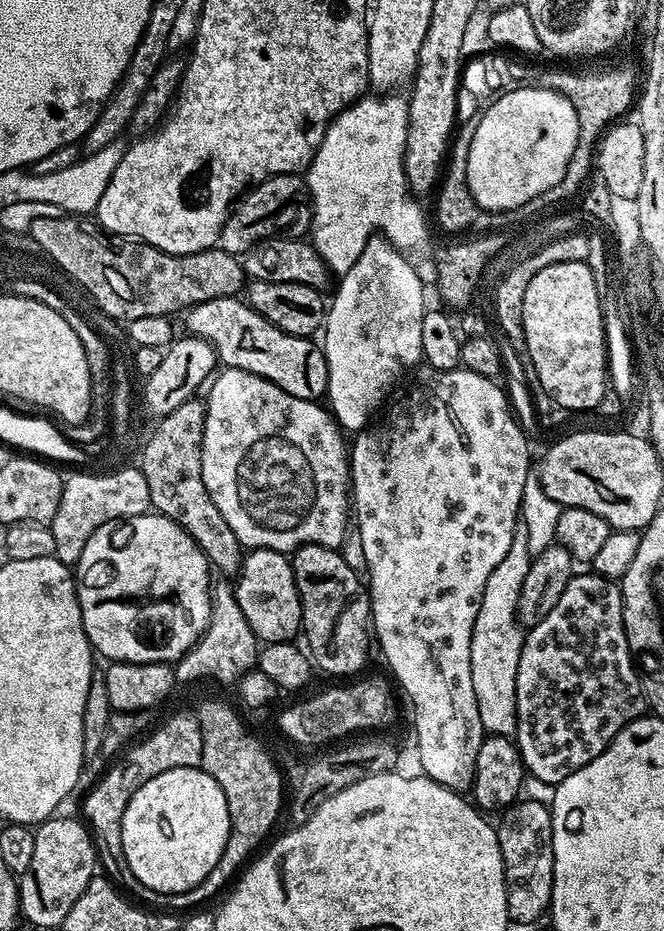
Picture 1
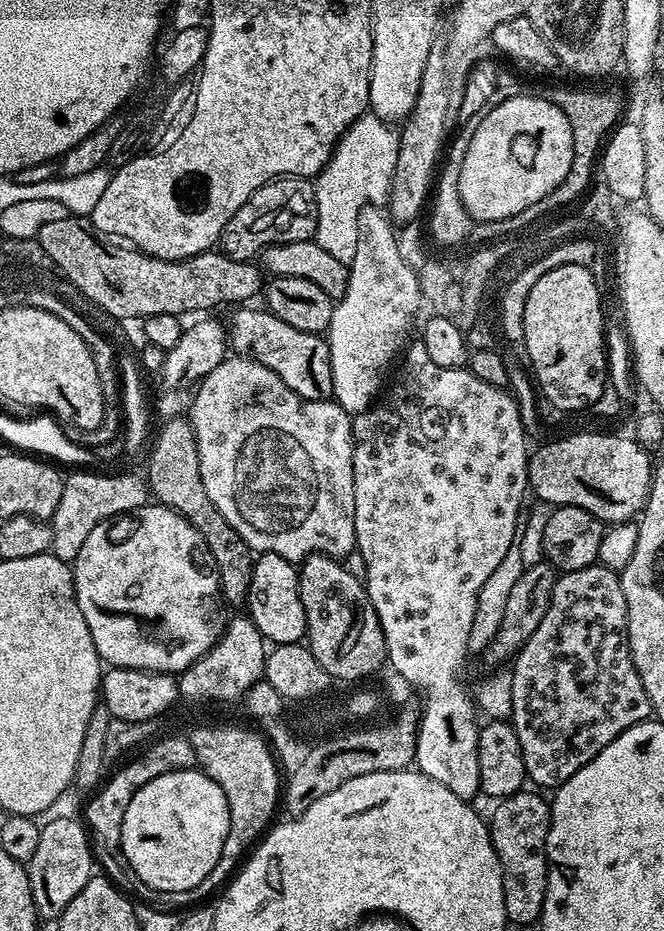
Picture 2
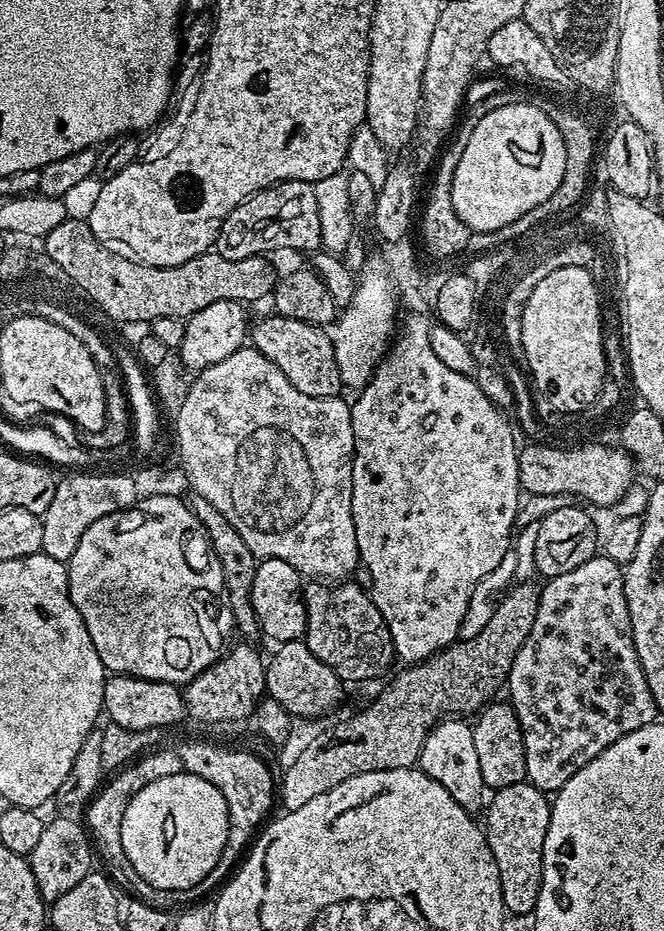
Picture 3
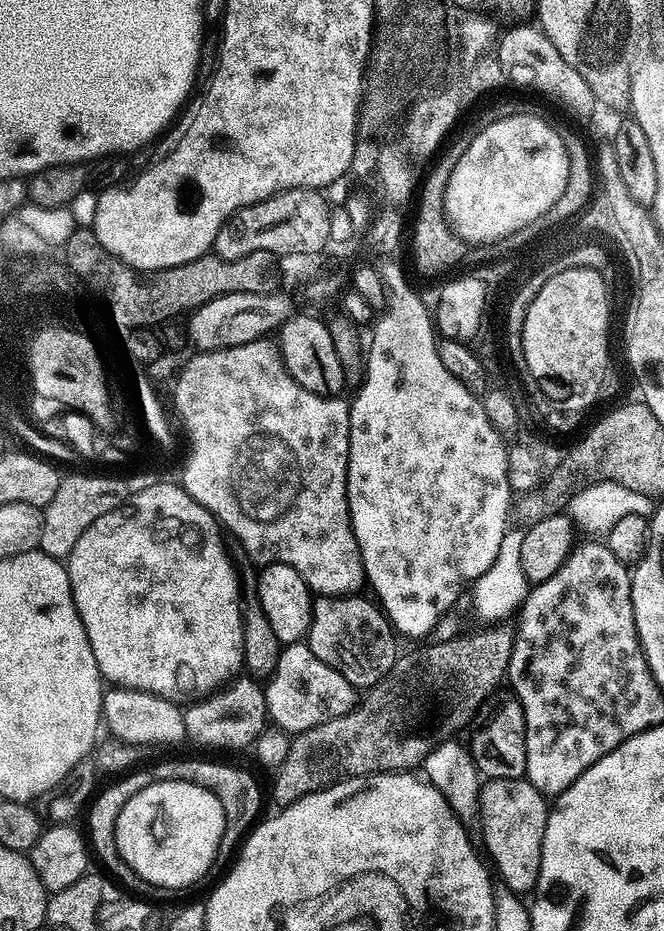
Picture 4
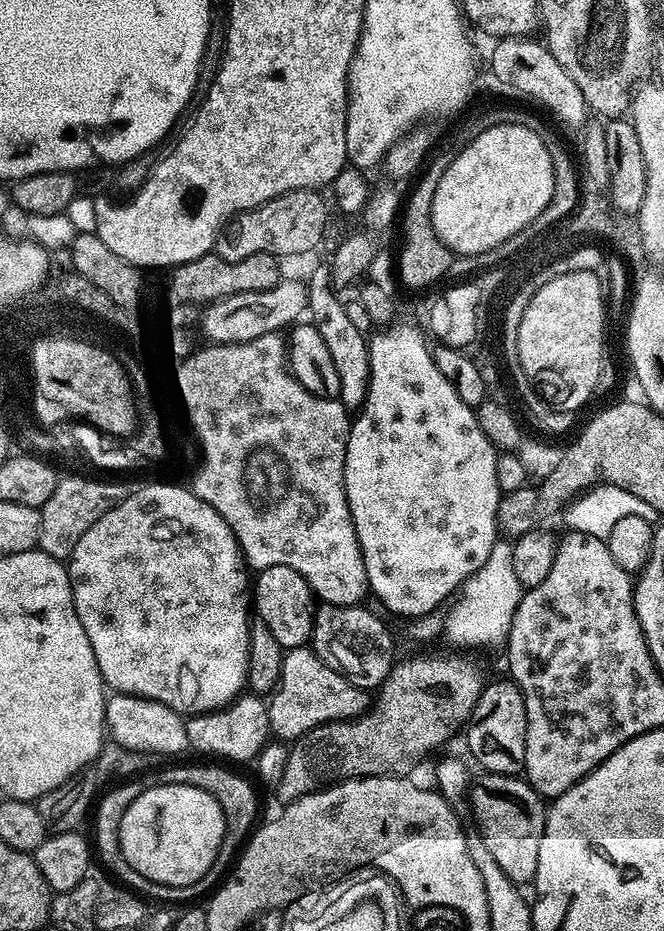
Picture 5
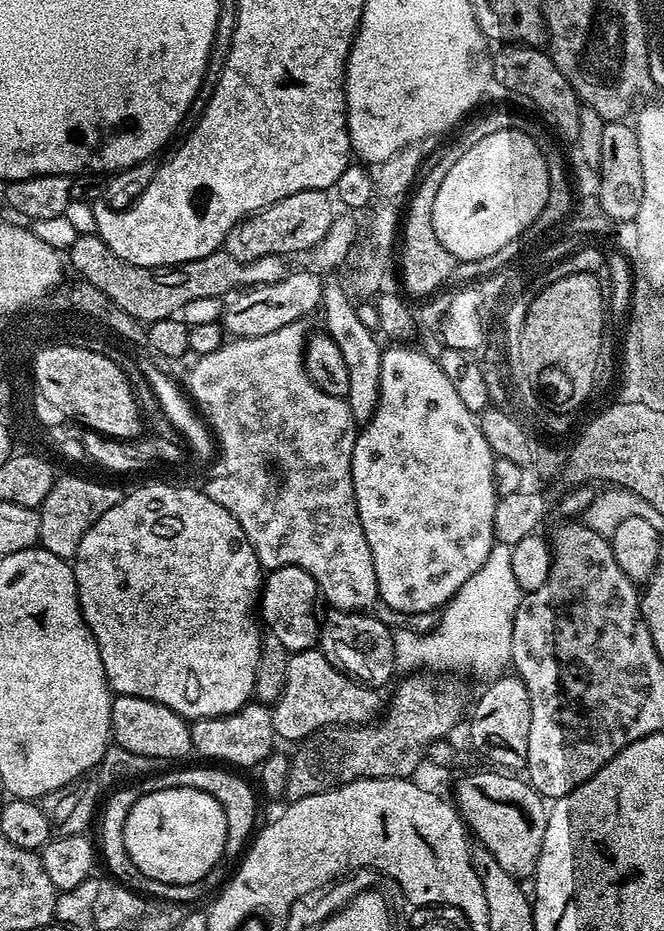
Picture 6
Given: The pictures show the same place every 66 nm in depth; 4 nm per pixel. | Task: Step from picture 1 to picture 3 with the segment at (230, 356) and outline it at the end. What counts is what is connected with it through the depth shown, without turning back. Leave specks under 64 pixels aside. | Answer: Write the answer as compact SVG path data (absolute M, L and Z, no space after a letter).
M279 314L271 315L251 325L251 347L270 358L274 366L278 366L278 370L282 370L282 374L290 378L290 386L294 386L294 390L302 390L302 394L310 394L314 398L339 397L342 385L333 337L329 333L327 336L327 331L315 324L307 324L297 318Z

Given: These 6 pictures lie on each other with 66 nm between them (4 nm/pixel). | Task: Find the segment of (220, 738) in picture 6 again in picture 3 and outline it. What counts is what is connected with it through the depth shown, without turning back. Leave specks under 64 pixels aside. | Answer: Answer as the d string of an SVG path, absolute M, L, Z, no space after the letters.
M239 642L240 644L233 643L231 647L225 651L224 655L220 657L219 660L215 660L213 664L211 664L206 670L202 670L202 674L198 674L194 679L191 680L190 683L183 685L182 691L184 693L184 710L185 713L189 717L193 716L196 720L201 720L204 724L236 724L239 720L246 721L253 715L253 712L256 709L256 705L260 703L262 697L265 695L265 667L266 667L266 660L265 657L260 657L260 652L253 646L251 643L248 642Z

